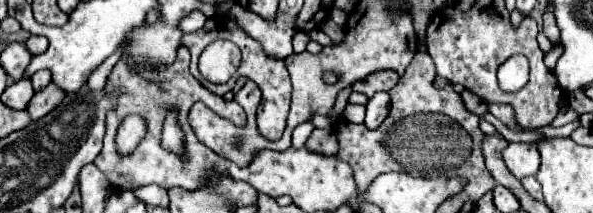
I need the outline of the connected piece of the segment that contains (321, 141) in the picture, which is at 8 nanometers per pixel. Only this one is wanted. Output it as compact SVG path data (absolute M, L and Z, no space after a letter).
M313 129L305 147L313 149L315 153L325 153L325 155L337 155L337 151L339 151L339 143L337 143L335 133L331 133L327 129Z

